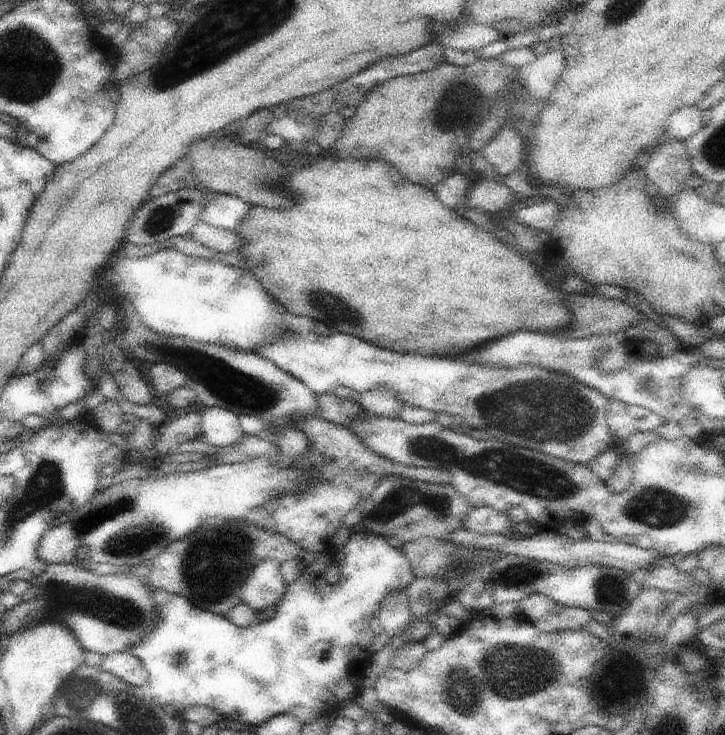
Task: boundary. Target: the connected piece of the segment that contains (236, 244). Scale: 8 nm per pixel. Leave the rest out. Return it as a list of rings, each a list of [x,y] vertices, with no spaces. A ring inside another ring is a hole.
[[[199,220],[191,231],[191,238],[198,244],[202,244],[218,252],[236,252],[242,244],[242,238],[236,232],[220,227],[212,226]]]

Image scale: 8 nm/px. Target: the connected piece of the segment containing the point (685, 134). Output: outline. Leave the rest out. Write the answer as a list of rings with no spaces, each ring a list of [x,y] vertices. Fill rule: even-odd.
[[[698,105],[685,106],[672,113],[666,128],[666,138],[685,142],[691,136],[698,133],[702,126],[704,111]]]

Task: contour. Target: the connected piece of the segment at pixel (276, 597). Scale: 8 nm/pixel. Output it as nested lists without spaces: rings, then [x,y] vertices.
[[[264,558],[246,576],[242,584],[240,600],[250,608],[262,612],[270,606],[277,606],[282,600],[287,584],[281,571],[281,562],[276,558]]]

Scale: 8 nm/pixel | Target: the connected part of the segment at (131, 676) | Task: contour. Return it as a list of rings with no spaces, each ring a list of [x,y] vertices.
[[[116,652],[104,656],[100,668],[117,676],[120,680],[132,686],[144,687],[148,685],[148,673],[142,662],[130,652]]]

